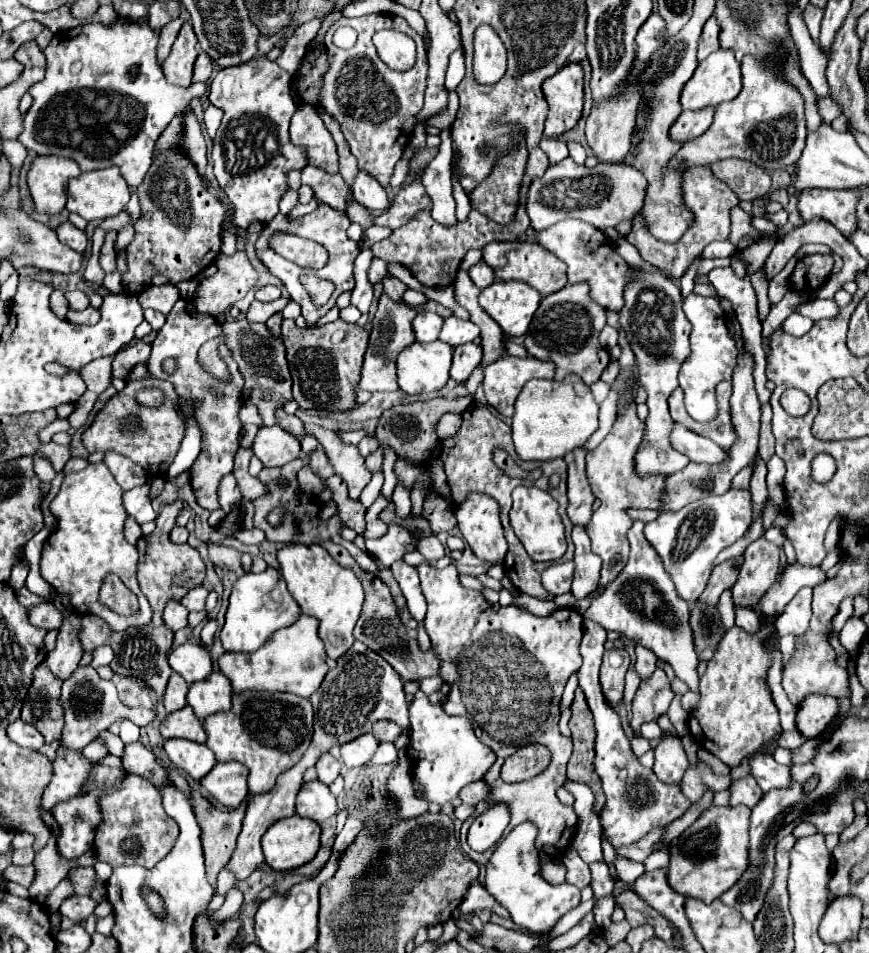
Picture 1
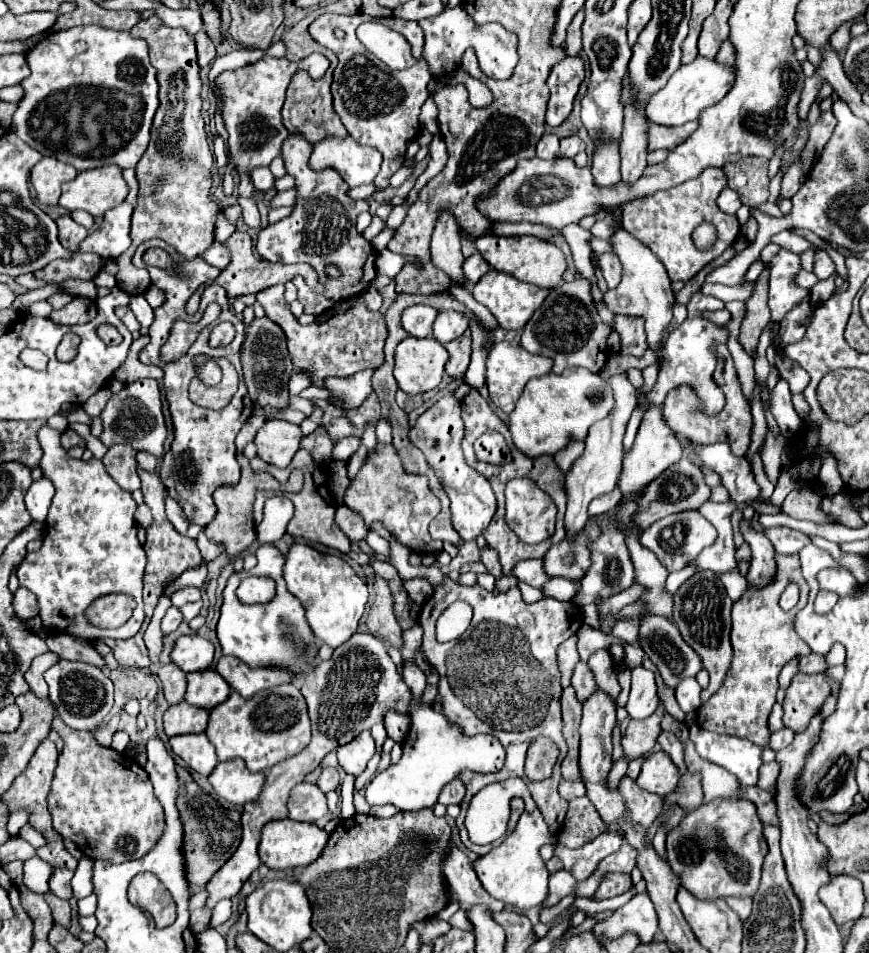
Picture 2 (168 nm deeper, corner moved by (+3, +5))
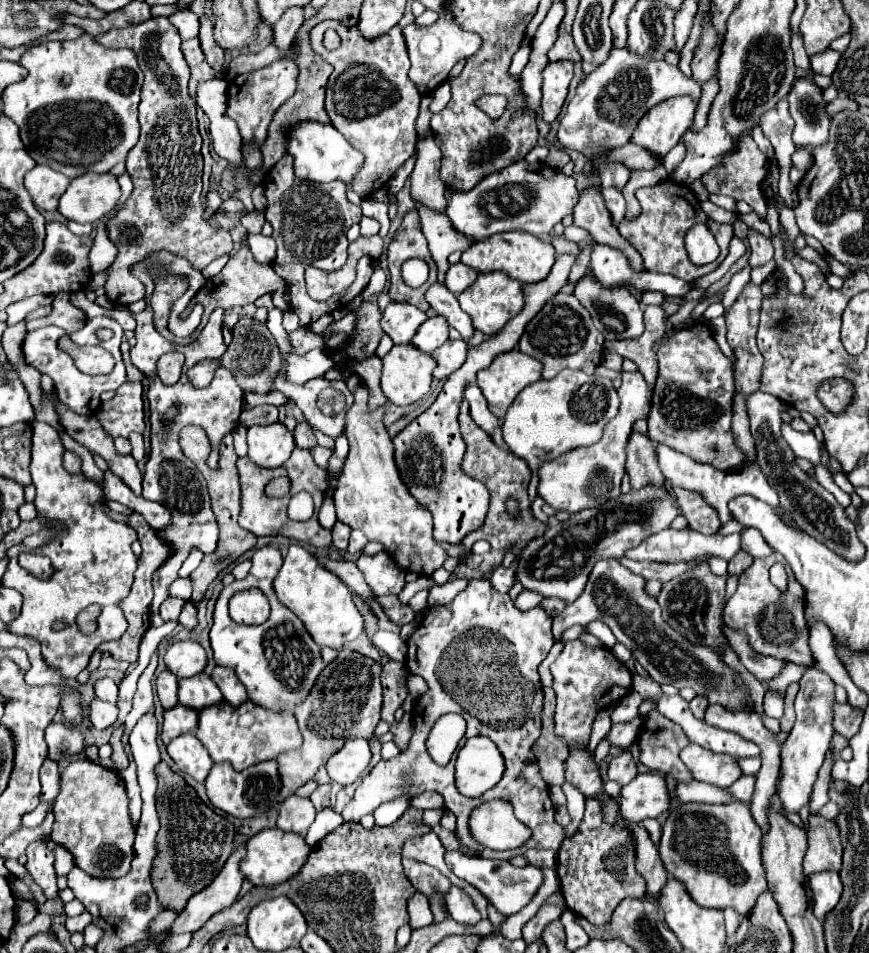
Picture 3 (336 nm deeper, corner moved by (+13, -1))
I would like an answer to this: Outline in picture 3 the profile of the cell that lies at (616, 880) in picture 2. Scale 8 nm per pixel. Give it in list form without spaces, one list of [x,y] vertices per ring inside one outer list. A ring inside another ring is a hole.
[[[586,799],[584,819],[572,839],[562,841],[556,861],[566,907],[594,925],[606,924],[624,898],[645,896],[646,885],[636,871],[634,841],[622,833],[622,825],[606,825],[602,821],[602,803],[598,799]]]

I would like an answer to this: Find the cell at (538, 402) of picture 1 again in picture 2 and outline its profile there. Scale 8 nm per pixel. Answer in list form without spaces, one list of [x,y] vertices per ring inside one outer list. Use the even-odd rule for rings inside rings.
[[[572,367],[562,375],[542,375],[526,383],[514,411],[510,413],[508,429],[512,433],[514,445],[526,457],[554,455],[564,449],[570,441],[582,441],[588,435],[588,429],[604,419],[614,407],[612,389],[608,381],[598,373],[590,373],[582,367]]]

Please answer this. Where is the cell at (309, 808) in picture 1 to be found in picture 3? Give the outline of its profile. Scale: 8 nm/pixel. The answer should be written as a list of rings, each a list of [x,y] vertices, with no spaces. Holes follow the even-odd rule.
[[[290,795],[282,801],[278,813],[278,827],[286,833],[304,835],[316,817],[316,809],[310,799]]]

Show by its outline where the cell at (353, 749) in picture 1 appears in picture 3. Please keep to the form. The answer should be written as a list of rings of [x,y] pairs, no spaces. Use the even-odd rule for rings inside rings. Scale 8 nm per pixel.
[[[354,739],[354,741],[348,741],[340,751],[336,751],[328,759],[326,771],[332,781],[340,785],[352,785],[364,773],[370,759],[372,759],[372,753],[370,753],[368,741]]]

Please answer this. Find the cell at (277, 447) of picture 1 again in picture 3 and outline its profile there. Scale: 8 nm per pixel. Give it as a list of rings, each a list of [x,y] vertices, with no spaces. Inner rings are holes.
[[[282,423],[254,425],[248,429],[248,457],[260,467],[280,467],[294,449],[294,437]]]

